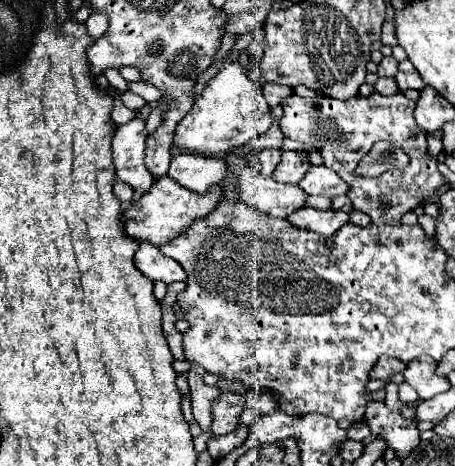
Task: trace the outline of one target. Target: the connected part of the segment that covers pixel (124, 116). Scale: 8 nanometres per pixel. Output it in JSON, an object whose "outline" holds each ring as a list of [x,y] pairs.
{"outline":[[[115,99],[113,101],[113,113],[111,113],[111,117],[113,117],[113,121],[119,125],[119,123],[123,123],[123,121],[131,121],[133,117],[135,117],[135,113],[131,111],[131,109],[127,109],[125,105],[123,105],[123,101],[121,99]]]}

